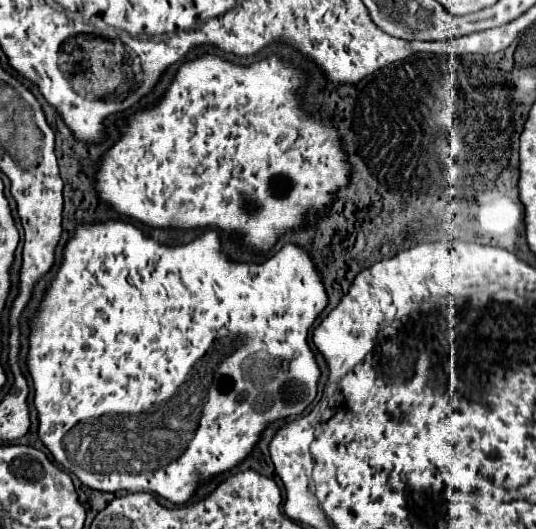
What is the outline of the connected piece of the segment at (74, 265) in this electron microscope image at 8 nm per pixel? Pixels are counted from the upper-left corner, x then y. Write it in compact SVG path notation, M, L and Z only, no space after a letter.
M106 219L94 223L78 223L72 237L66 241L62 251L62 265L52 277L38 309L30 319L28 357L26 367L34 381L34 407L38 411L38 437L52 453L58 465L74 473L80 483L94 491L116 493L116 491L150 491L174 505L188 503L196 491L212 481L216 475L238 467L258 445L262 433L270 423L278 419L298 417L314 399L320 379L320 367L314 351L308 345L308 329L316 317L326 309L328 293L316 263L304 247L294 243L282 245L278 253L262 263L240 263L232 261L222 251L218 231L204 231L190 243L168 245L156 239L146 239L142 231L122 219Z

